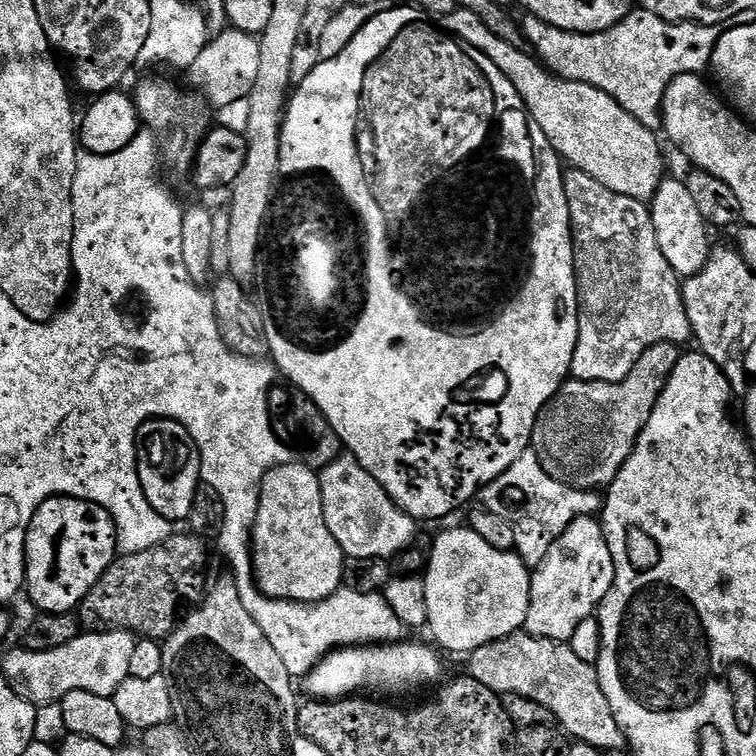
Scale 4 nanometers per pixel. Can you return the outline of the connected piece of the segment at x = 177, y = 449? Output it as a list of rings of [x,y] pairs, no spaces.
[[[157,418],[148,420],[136,435],[140,488],[150,506],[165,521],[187,521],[198,504],[196,491],[202,488],[200,479],[200,451],[187,430],[176,420]]]

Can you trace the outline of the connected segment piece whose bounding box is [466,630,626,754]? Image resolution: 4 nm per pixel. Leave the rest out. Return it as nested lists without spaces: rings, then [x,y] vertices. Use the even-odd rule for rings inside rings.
[[[521,630],[467,653],[466,672],[491,692],[500,696],[521,695],[524,700],[552,712],[557,720],[555,723],[573,741],[589,744],[604,754],[623,749],[626,744],[624,731],[614,718],[614,710],[610,710],[610,702],[606,702],[600,675],[572,646],[568,642],[531,636],[527,630]]]

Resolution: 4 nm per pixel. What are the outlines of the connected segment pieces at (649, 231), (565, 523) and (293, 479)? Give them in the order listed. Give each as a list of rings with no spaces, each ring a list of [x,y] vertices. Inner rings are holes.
[[[569,167],[564,173],[564,193],[566,194],[566,202],[570,206],[572,242],[576,245],[574,250],[576,296],[580,300],[578,346],[574,350],[571,375],[577,380],[585,380],[586,382],[606,382],[607,384],[622,382],[622,378],[626,378],[626,374],[630,374],[630,370],[634,370],[634,362],[638,362],[638,358],[642,358],[642,354],[646,354],[646,350],[650,350],[650,346],[663,343],[684,346],[687,340],[693,339],[692,327],[684,309],[682,284],[676,271],[670,266],[670,262],[666,262],[666,258],[662,258],[662,250],[658,246],[658,238],[652,225],[652,213],[646,207],[645,201],[626,198],[626,194],[614,194],[614,190],[606,190],[606,186],[602,186],[602,182],[594,182],[594,178],[590,178],[590,174],[574,167]]]
[[[531,450],[521,451],[516,461],[488,487],[489,494],[494,496],[512,491],[524,495],[524,513],[514,520],[514,551],[529,566],[540,564],[542,558],[546,558],[550,546],[562,538],[564,531],[575,520],[583,516],[595,517],[602,508],[601,497],[595,491],[572,488],[569,484],[550,478],[550,474],[546,474],[541,466],[538,454]]]
[[[293,462],[266,472],[250,543],[256,587],[271,600],[317,605],[341,591],[346,557],[326,526],[322,486],[316,468]],[[341,583],[341,584],[340,584]]]

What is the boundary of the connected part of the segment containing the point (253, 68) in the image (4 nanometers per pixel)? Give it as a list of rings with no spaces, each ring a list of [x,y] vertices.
[[[226,28],[226,31],[209,39],[206,47],[198,54],[198,58],[188,69],[191,82],[202,92],[200,93],[209,105],[216,105],[220,108],[245,101],[254,88],[255,79],[258,78],[259,59],[261,48],[259,39],[249,32],[238,31],[233,28]]]

